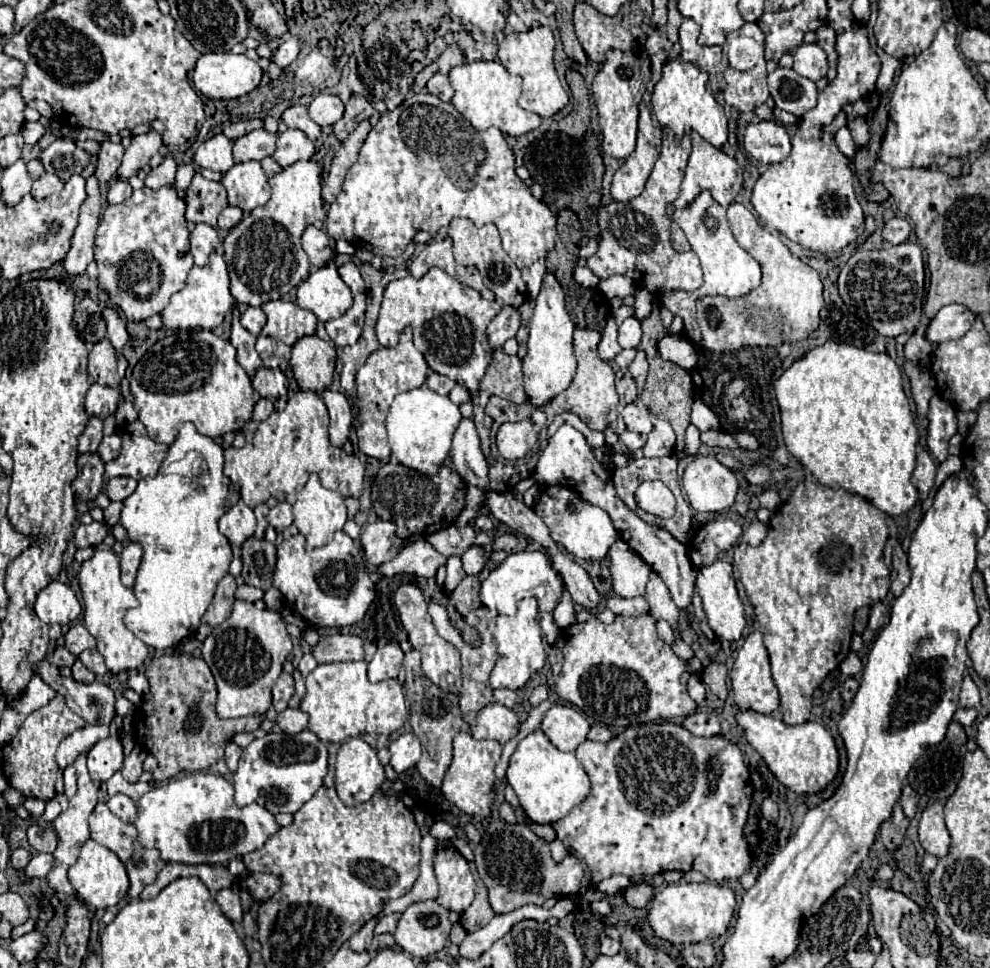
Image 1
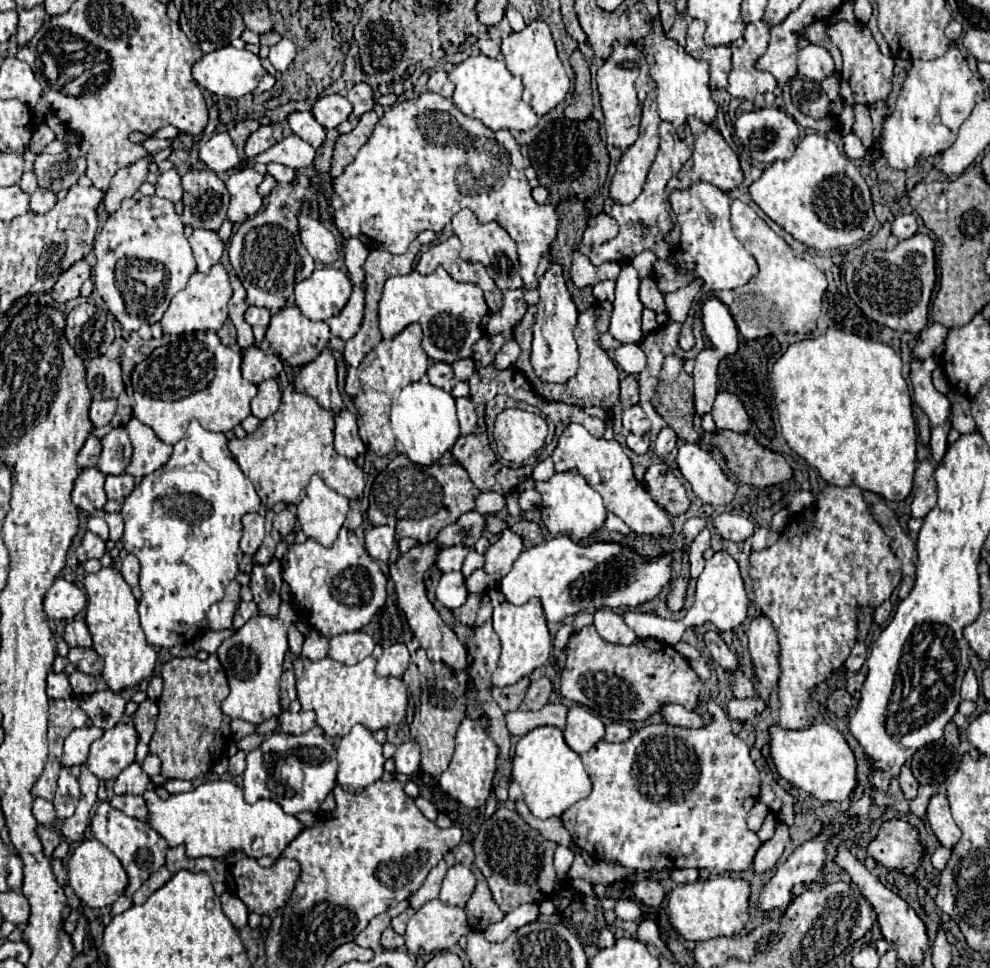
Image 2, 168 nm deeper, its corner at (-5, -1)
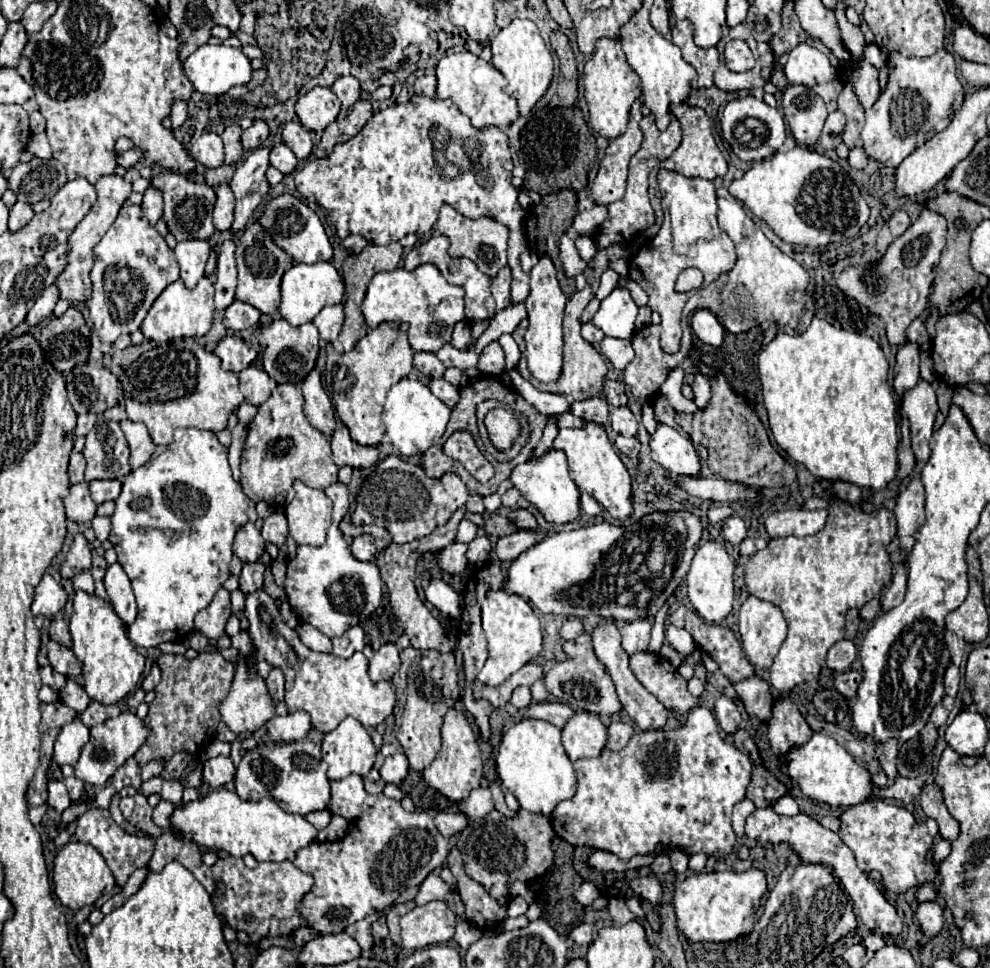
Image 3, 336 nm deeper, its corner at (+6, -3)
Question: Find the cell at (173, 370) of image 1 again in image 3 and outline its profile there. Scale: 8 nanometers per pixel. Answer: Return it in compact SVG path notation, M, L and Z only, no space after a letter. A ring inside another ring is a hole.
M178 340L144 352L126 370L124 400L132 422L146 424L154 444L170 444L176 428L200 428L220 432L228 416L238 410L244 396L238 388L238 376L220 366L220 358L206 352L196 340Z

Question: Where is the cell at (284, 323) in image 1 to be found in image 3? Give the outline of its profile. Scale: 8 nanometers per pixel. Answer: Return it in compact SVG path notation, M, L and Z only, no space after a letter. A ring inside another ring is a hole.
M278 318L262 328L258 342L262 346L264 370L278 384L286 384L286 382L302 384L308 372L312 372L318 358L318 328L312 322L302 326L292 326L284 318Z

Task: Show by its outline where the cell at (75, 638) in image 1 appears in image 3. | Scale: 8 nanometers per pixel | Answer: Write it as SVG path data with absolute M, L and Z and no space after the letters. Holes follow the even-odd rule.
M56 616L56 618L52 620L52 624L50 624L50 638L52 638L54 642L66 646L66 648L72 646L70 632L68 632L68 624L66 624L66 620L64 620L62 616Z

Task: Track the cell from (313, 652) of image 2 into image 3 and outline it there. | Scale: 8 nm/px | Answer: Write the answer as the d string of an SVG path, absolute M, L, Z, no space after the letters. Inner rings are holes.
M298 624L296 632L300 634L300 640L318 652L332 652L332 640L324 636L318 628L312 628L312 624Z

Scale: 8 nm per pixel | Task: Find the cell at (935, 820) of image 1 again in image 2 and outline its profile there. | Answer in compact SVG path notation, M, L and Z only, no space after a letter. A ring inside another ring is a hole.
M937 794L931 798L931 802L927 806L927 822L931 824L931 830L939 838L941 846L945 846L945 848L953 848L957 844L957 840L961 838L961 830L953 822L949 802L943 794Z

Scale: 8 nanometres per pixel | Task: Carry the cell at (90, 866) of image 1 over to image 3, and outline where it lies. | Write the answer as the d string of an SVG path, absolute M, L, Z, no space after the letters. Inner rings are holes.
M70 842L54 858L52 884L54 884L54 894L66 908L80 910L84 906L92 906L102 896L104 890L112 890L114 876L94 846L82 842Z

